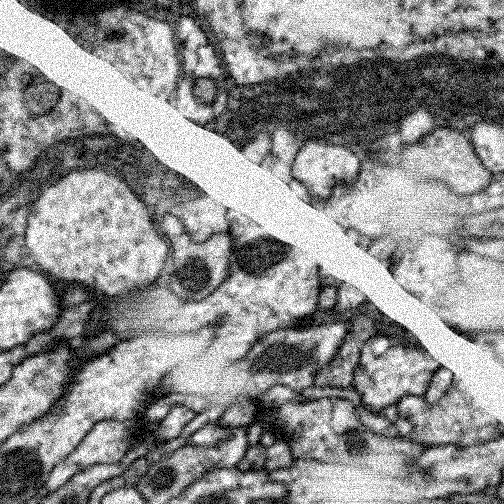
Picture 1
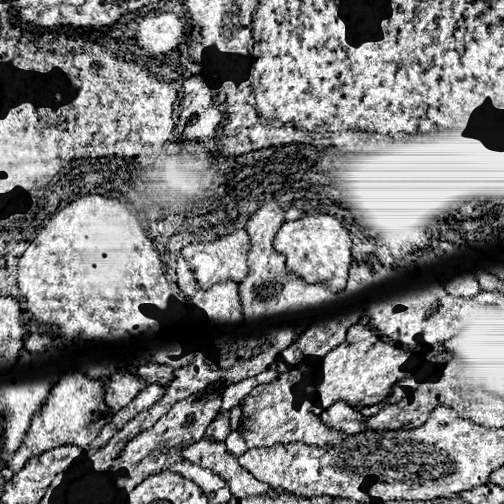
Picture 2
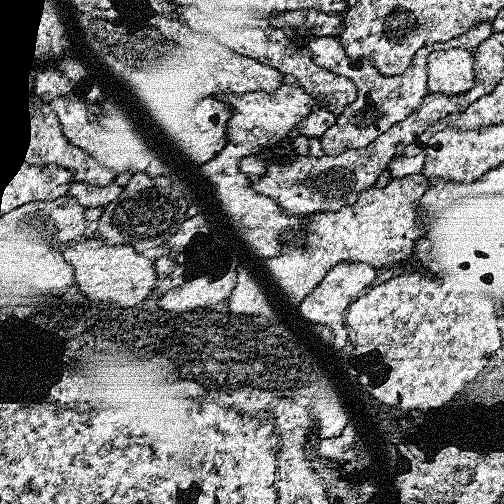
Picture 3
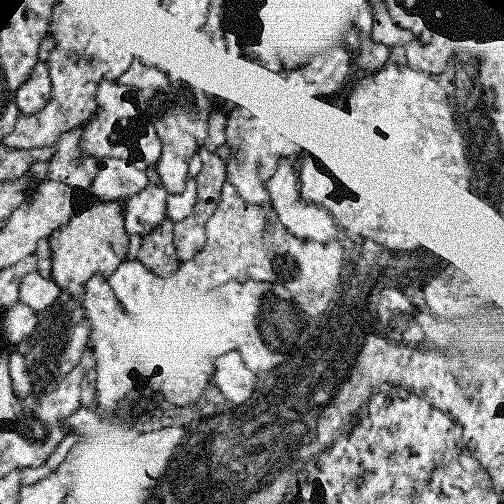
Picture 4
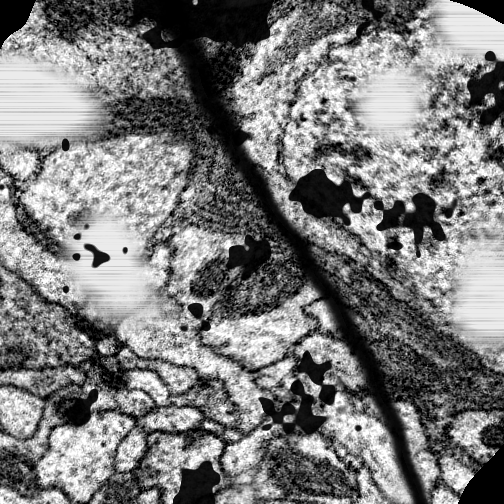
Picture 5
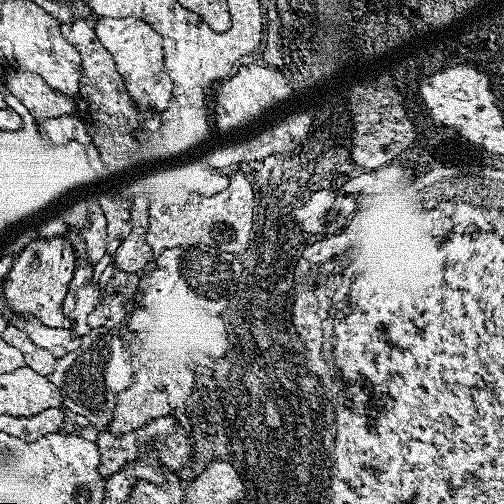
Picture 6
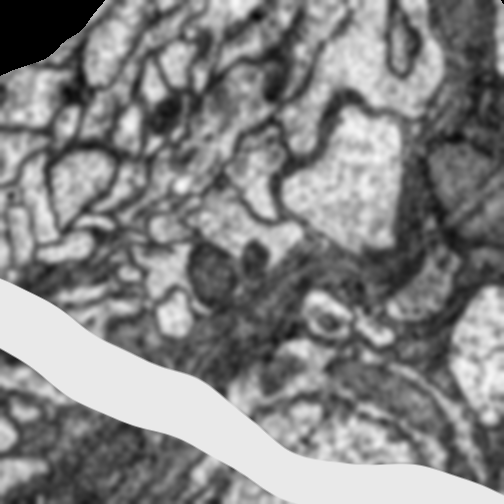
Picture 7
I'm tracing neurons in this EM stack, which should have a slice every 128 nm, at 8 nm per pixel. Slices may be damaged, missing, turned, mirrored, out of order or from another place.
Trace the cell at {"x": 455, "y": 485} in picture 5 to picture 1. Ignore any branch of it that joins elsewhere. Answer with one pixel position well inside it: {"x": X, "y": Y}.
{"x": 499, "y": 151}

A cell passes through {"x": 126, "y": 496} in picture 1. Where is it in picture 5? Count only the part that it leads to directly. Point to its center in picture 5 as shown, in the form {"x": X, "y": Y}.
{"x": 19, "y": 413}

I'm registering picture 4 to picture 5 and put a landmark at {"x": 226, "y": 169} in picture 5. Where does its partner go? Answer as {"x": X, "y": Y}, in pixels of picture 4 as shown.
{"x": 378, "y": 275}

